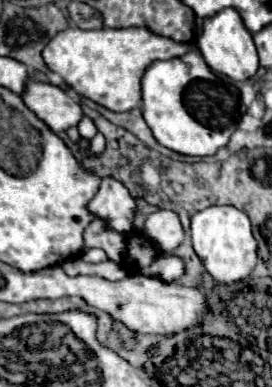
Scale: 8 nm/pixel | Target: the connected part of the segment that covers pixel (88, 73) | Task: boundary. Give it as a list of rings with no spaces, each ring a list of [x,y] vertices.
[[[68,27],[46,45],[42,57],[50,71],[58,73],[76,93],[104,105],[110,111],[128,111],[140,105],[140,81],[154,61],[180,57],[192,49],[196,49],[196,41],[172,41],[170,37],[160,37],[144,27],[102,27],[92,31]]]

